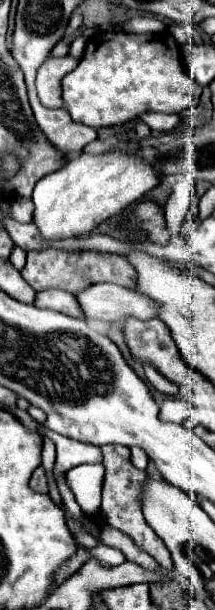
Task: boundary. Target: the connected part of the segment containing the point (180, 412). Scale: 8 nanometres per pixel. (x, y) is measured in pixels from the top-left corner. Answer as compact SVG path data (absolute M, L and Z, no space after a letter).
M165 399L161 403L159 417L169 423L183 423L187 417L191 417L191 405L185 399Z

